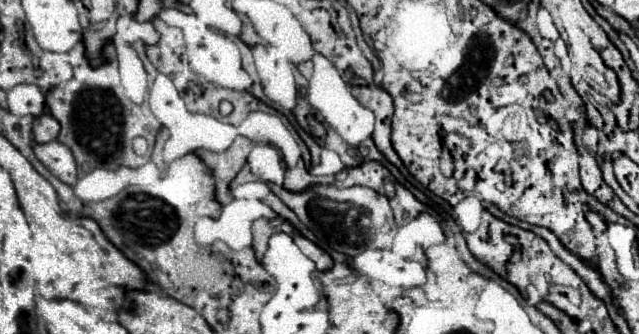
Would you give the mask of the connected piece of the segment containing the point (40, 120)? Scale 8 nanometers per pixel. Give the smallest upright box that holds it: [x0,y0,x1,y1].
[33,115,59,143]

